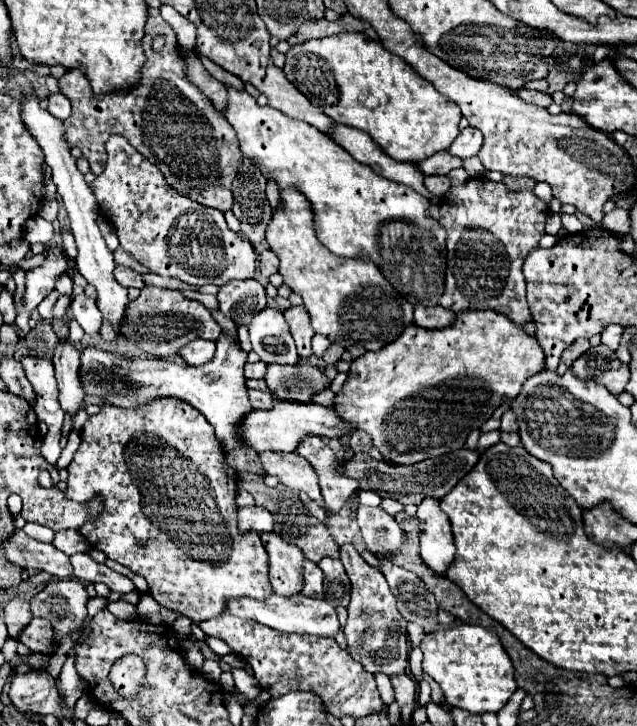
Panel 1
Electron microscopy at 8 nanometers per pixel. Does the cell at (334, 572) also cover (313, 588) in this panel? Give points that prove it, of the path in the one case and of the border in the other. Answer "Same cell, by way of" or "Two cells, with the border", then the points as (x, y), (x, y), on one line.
Two cells, with the border (319, 566), (319, 568), (321, 568), (321, 570), (323, 571), (323, 574), (325, 574), (325, 580), (323, 582), (323, 590), (325, 590), (325, 599)

